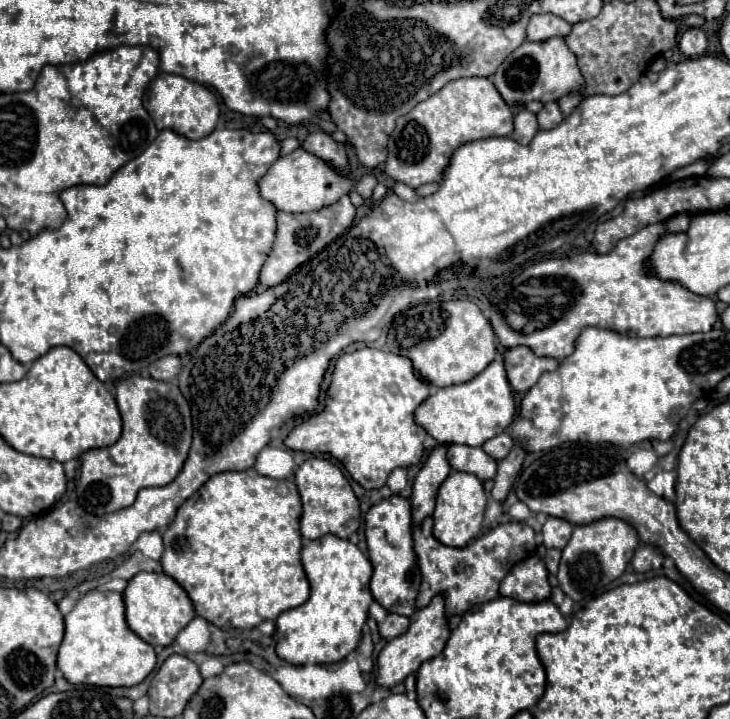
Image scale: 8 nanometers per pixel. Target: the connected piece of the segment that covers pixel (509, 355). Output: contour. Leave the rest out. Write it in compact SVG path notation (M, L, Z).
M513 347L503 353L509 383L515 391L529 391L545 371L555 371L559 361L553 357L539 357L529 347Z

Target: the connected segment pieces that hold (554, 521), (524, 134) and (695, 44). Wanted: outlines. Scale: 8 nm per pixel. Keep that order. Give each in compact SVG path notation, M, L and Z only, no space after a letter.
M549 517L543 525L543 545L547 549L555 547L555 549L563 549L571 537L571 531L573 531L573 525L559 519L559 517Z
M521 109L515 115L515 129L513 129L511 137L515 141L521 141L521 145L527 145L533 139L533 133L537 133L537 129L539 129L539 125L537 125L535 113L531 113L527 109Z
M699 27L687 29L687 31L681 35L679 49L681 49L681 53L687 55L687 57L699 57L699 55L703 55L705 49L707 49L707 37L705 37L703 29L699 29Z

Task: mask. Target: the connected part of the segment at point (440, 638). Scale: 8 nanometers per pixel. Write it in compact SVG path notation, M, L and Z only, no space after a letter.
M437 597L437 601L433 601L433 605L427 605L425 609L419 609L417 613L413 613L409 617L409 621L411 621L411 625L409 625L407 633L391 639L377 655L377 679L375 679L377 687L391 689L397 683L403 683L407 675L415 673L421 667L421 663L437 657L437 653L441 653L441 649L445 647L445 643L449 639L447 617L445 617L445 607L441 605L441 597Z

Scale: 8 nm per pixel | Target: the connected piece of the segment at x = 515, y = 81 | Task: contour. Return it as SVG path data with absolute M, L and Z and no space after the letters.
M551 37L547 41L523 41L497 69L493 83L509 107L523 107L525 103L537 101L559 101L567 93L581 91L585 87L583 75L577 67L575 53L567 47L563 37Z

